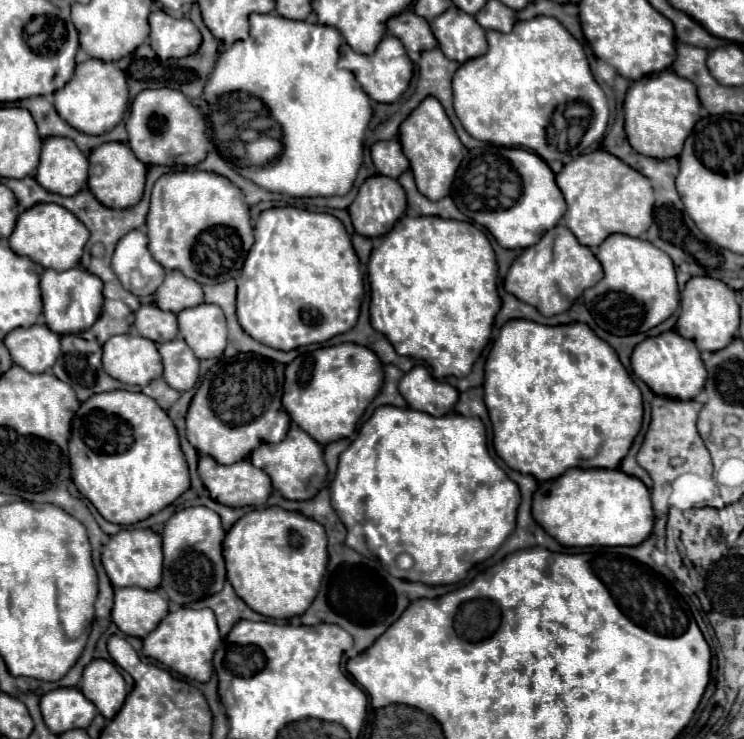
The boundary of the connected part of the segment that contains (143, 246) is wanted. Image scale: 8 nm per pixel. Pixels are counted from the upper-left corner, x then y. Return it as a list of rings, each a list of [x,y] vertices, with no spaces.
[[[140,230],[128,232],[112,256],[112,270],[122,286],[136,296],[150,296],[162,284],[164,268],[150,256],[148,238]]]

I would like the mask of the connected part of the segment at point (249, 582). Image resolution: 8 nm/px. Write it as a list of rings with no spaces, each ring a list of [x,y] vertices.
[[[280,506],[252,510],[246,516],[242,516],[228,530],[222,554],[226,560],[228,580],[234,586],[236,594],[254,612],[260,612],[268,618],[292,618],[292,616],[304,614],[318,592],[320,580],[322,580],[322,576],[326,572],[326,564],[328,564],[324,528],[316,520],[306,518],[300,512],[288,512]]]

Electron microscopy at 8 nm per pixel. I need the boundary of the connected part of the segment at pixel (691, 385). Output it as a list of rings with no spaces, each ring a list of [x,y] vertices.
[[[668,330],[640,342],[634,348],[630,362],[632,362],[632,372],[642,382],[646,382],[650,390],[658,396],[666,396],[674,400],[692,400],[706,382],[706,368],[698,348],[688,338],[682,338],[676,330]]]

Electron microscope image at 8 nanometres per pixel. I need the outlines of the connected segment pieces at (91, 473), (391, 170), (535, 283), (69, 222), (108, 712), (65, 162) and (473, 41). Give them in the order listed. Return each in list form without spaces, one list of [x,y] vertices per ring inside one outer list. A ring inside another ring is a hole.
[[[112,390],[82,402],[72,420],[68,458],[80,494],[114,524],[146,520],[190,488],[178,432],[168,414],[142,392]]]
[[[396,138],[380,140],[380,142],[372,144],[370,154],[372,154],[372,162],[374,162],[376,170],[382,176],[398,178],[402,172],[408,170],[408,158],[402,154],[402,146]]]
[[[556,226],[548,230],[538,244],[526,248],[512,262],[504,278],[504,290],[518,300],[534,306],[542,316],[554,316],[566,312],[576,302],[576,298],[580,298],[586,288],[600,282],[600,278],[602,266],[590,252],[590,248],[578,244],[578,240],[568,228]],[[542,248],[546,248],[544,254]]]
[[[36,204],[28,208],[18,216],[16,228],[10,236],[10,248],[16,254],[28,256],[36,264],[52,270],[76,268],[86,242],[88,242],[88,228],[70,210],[58,204]]]
[[[92,660],[84,668],[80,690],[108,720],[114,718],[128,694],[124,678],[120,676],[118,668],[108,660]]]
[[[46,138],[42,144],[36,180],[42,188],[74,196],[86,186],[88,160],[70,138]]]
[[[454,6],[434,18],[430,26],[446,58],[460,64],[470,58],[482,56],[488,48],[486,32],[482,30],[482,26],[478,26],[478,22],[470,14]]]

